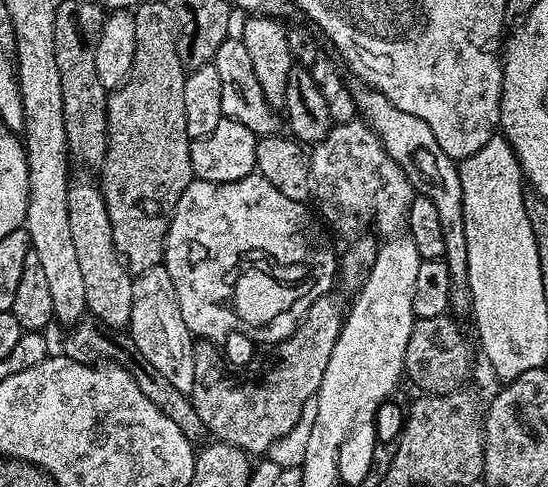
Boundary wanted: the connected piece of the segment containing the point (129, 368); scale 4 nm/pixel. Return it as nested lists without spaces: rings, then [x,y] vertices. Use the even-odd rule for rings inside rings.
[[[87,318],[74,325],[68,332],[71,333],[63,340],[62,355],[82,364],[100,362],[120,364],[133,378],[133,382],[137,382],[137,386],[141,386],[141,394],[145,394],[145,398],[149,398],[149,402],[153,402],[153,406],[157,406],[165,415],[173,418],[173,422],[177,422],[177,426],[181,426],[181,434],[185,434],[188,440],[198,442],[202,436],[208,435],[207,427],[201,422],[192,397],[188,393],[177,390],[177,386],[173,386],[173,382],[169,382],[169,378],[165,378],[158,370],[153,370],[153,366],[149,366],[149,358],[145,358],[145,354],[138,352],[122,331],[104,328],[94,319]]]

